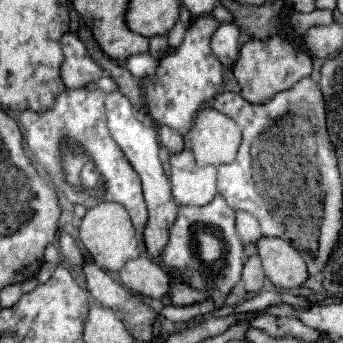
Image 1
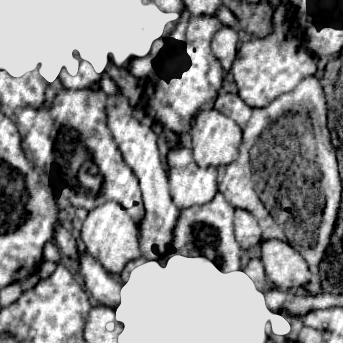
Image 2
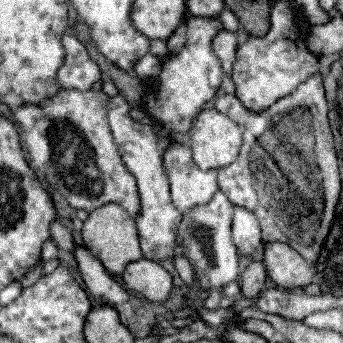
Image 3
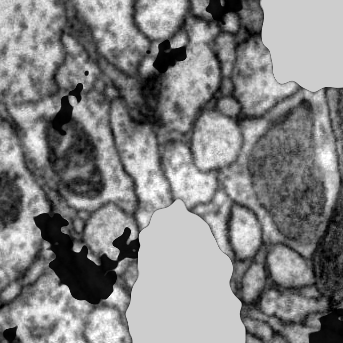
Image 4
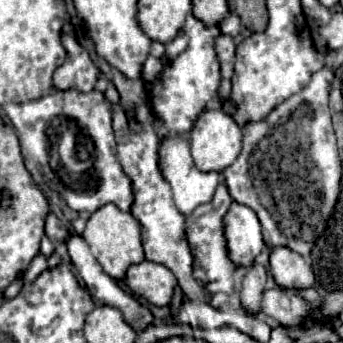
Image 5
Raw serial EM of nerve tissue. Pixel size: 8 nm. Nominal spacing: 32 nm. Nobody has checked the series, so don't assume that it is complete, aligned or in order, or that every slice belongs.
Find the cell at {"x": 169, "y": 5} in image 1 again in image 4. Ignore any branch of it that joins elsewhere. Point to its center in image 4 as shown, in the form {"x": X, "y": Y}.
{"x": 161, "y": 10}

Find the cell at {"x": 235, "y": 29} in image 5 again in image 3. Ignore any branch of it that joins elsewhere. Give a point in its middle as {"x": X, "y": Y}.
{"x": 230, "y": 20}

